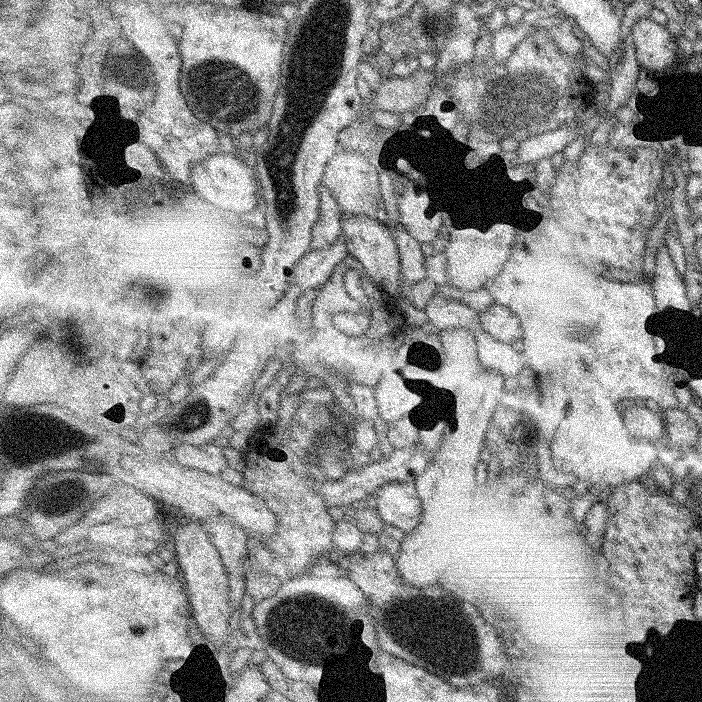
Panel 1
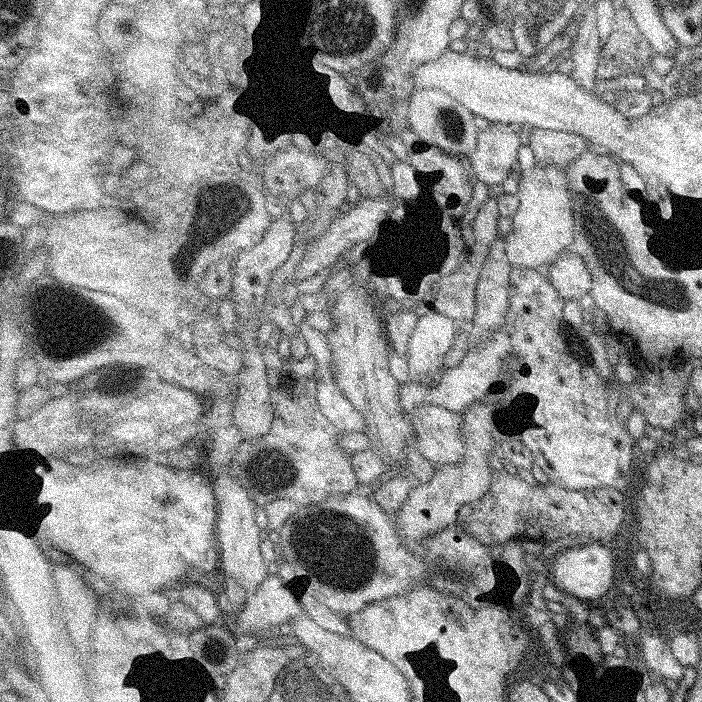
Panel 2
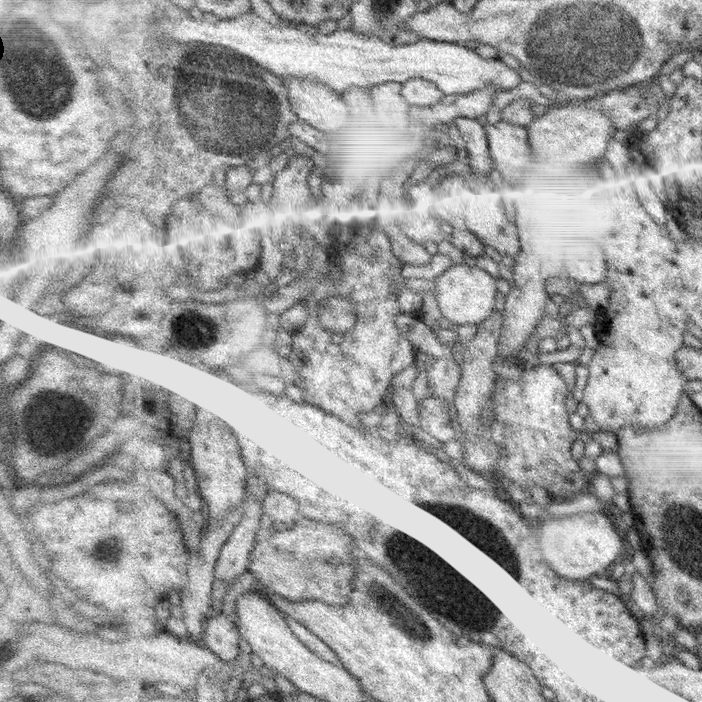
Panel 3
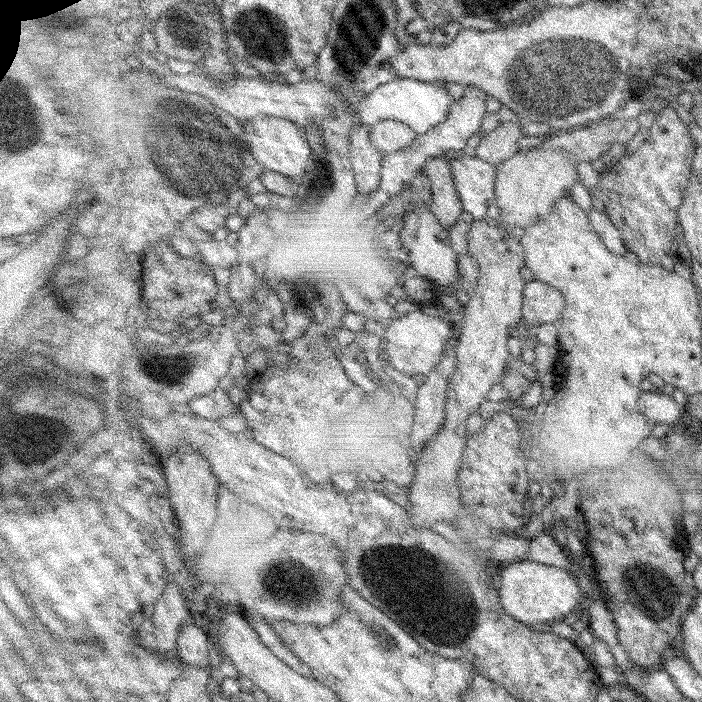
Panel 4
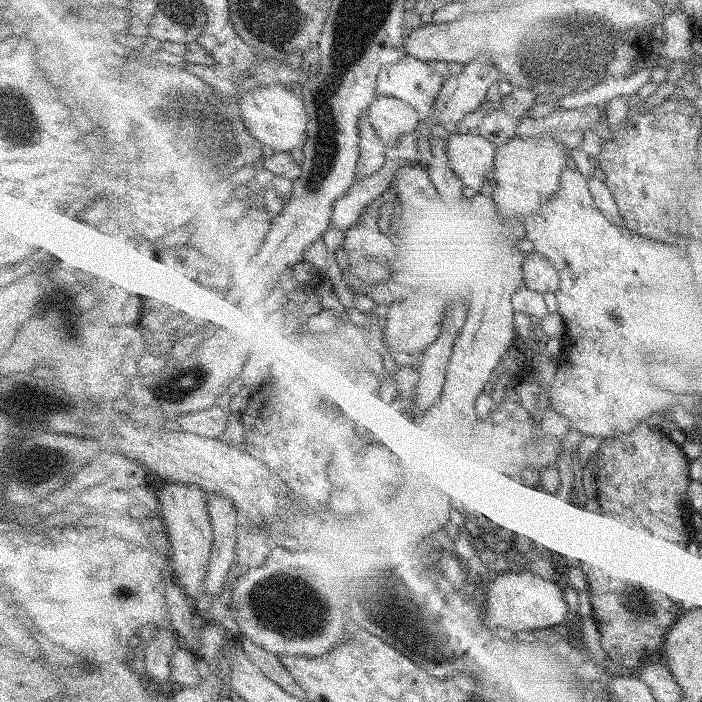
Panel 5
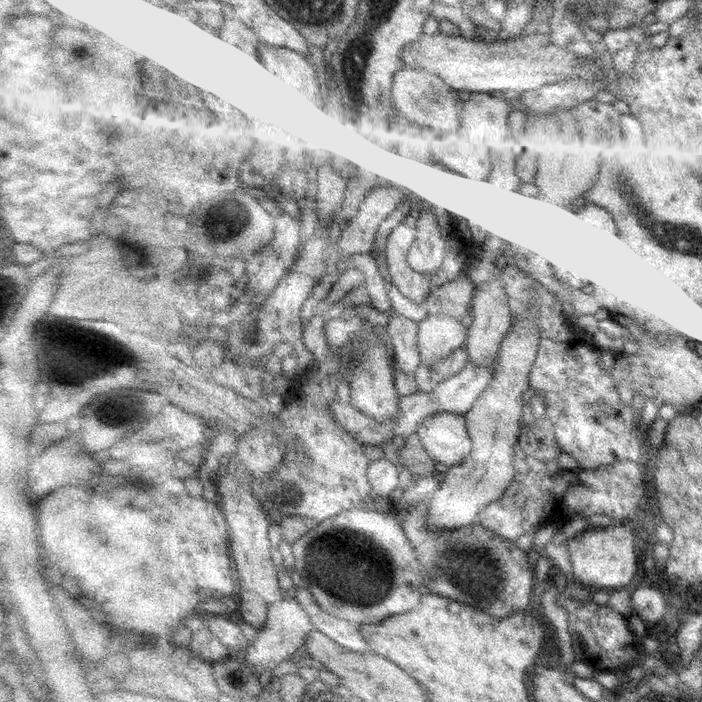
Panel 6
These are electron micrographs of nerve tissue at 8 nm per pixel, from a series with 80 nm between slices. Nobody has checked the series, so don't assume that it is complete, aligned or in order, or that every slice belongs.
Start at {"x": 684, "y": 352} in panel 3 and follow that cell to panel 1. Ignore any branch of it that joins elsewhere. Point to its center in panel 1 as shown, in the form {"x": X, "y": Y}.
{"x": 641, "y": 421}

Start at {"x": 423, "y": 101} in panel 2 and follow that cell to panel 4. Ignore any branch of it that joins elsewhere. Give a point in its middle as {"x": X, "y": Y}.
{"x": 389, "y": 136}

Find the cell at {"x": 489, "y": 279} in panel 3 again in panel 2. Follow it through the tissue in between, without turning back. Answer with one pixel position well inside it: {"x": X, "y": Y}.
{"x": 435, "y": 334}

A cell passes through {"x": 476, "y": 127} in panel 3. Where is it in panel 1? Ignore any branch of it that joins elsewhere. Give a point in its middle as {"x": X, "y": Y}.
{"x": 414, "y": 262}

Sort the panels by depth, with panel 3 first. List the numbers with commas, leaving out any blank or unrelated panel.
3, 4, 5, 1, 6, 2

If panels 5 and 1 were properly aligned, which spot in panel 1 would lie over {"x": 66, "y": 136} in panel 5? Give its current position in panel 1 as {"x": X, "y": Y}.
{"x": 22, "y": 194}

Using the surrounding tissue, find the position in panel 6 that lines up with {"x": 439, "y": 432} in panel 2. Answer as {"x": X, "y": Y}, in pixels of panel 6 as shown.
{"x": 449, "y": 435}

